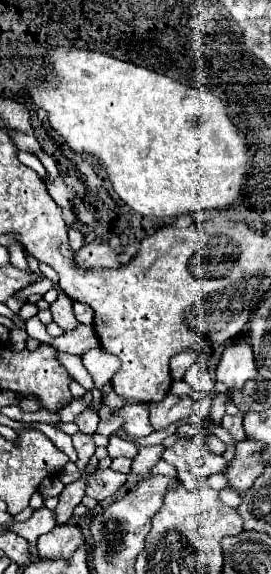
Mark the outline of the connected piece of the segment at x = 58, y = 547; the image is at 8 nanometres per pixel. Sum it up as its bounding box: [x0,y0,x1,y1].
[38,525,84,557]

